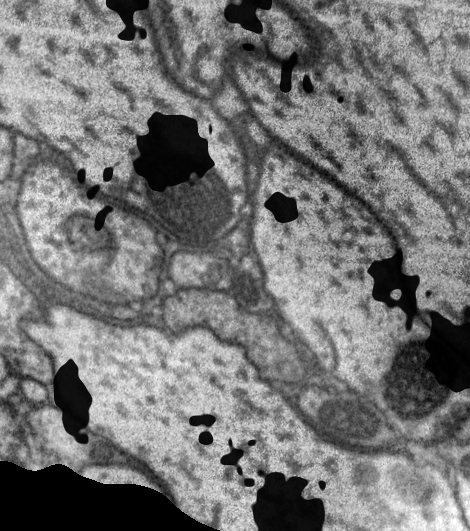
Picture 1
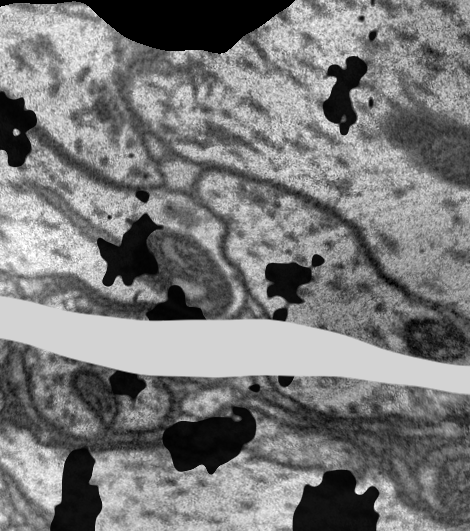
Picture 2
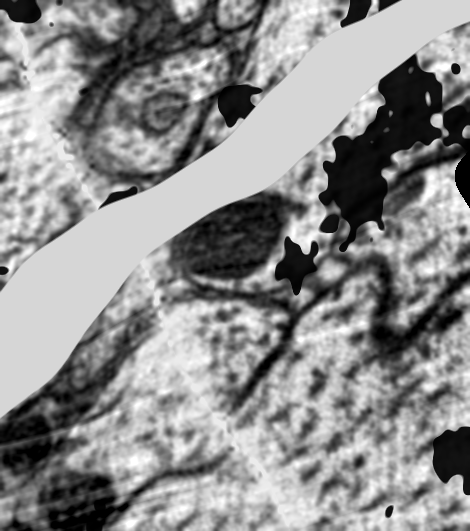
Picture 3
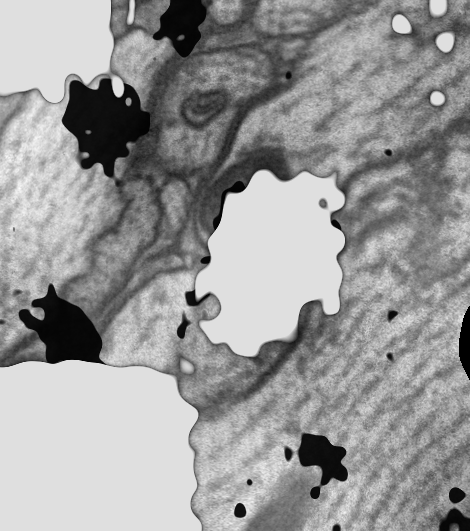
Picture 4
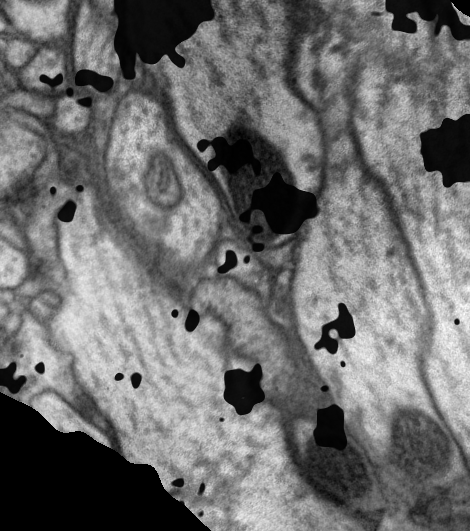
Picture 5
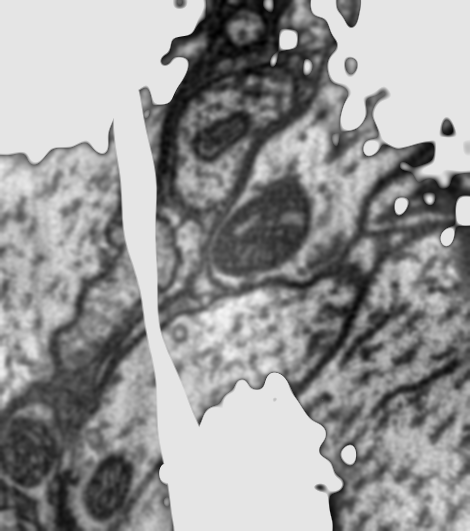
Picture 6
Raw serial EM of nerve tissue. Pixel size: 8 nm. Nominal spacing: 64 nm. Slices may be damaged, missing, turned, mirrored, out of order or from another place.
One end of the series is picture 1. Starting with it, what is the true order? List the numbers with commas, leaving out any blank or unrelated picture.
1, 3, 5, 4, 6, 2

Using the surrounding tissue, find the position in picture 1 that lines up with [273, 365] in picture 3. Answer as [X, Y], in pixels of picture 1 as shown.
[316, 157]

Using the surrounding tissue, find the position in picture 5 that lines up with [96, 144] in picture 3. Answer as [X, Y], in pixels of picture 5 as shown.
[175, 264]

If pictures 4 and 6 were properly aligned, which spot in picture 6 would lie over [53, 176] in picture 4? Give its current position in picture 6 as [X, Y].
[32, 227]

